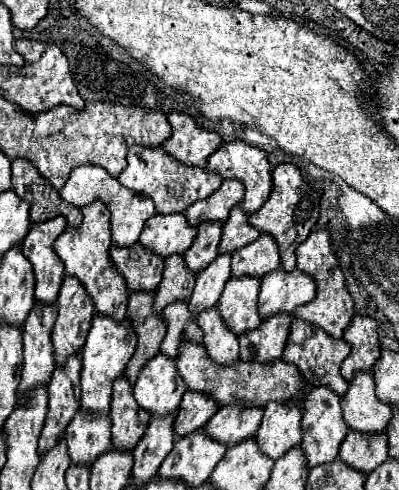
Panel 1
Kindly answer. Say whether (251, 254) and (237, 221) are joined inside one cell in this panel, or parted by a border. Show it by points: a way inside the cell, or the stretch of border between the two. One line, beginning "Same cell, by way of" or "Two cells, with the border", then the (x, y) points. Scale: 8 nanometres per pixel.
Two cells, with the border (231, 254), (243, 249), (246, 245), (252, 244), (252, 241), (256, 241), (261, 233)

